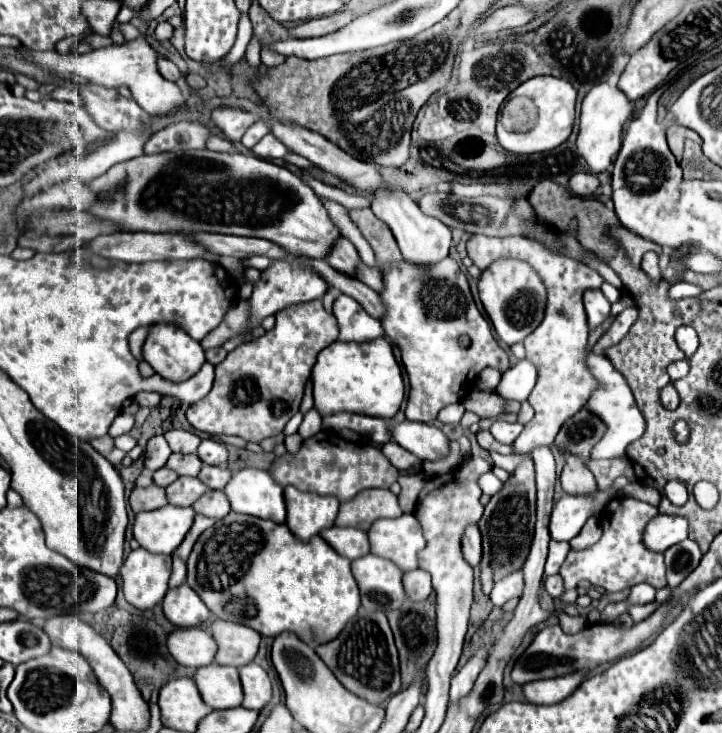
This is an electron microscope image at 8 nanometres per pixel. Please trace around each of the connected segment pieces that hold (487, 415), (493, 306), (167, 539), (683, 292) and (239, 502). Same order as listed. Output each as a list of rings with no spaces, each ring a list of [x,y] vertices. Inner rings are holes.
[[[472,391],[464,401],[466,411],[476,413],[480,419],[494,419],[500,413],[518,413],[520,411],[520,403],[516,401],[506,401],[502,397],[498,397],[494,391],[486,393],[486,391]]]
[[[496,259],[478,279],[478,295],[498,337],[506,345],[524,341],[544,319],[546,287],[540,275],[520,259]]]
[[[166,505],[156,511],[138,513],[134,519],[134,539],[150,553],[172,553],[194,523],[192,507]]]
[[[677,282],[669,289],[669,295],[673,299],[681,299],[684,297],[696,297],[700,295],[704,290],[699,286],[693,285],[688,282]]]
[[[252,467],[240,469],[224,487],[224,495],[236,513],[270,519],[274,523],[286,521],[284,489],[274,483],[268,471]]]

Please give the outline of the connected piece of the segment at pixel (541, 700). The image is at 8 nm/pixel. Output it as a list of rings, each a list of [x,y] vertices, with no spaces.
[[[572,673],[566,677],[556,677],[556,679],[546,679],[546,681],[532,681],[526,683],[524,695],[530,703],[534,705],[554,705],[560,703],[564,697],[572,695],[572,691],[580,685],[584,675]]]

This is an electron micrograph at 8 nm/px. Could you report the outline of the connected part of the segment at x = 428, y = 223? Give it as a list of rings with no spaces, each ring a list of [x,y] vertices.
[[[388,189],[388,191],[376,193],[372,199],[372,211],[394,233],[404,261],[408,261],[412,265],[436,265],[448,257],[448,249],[452,245],[450,229],[442,221],[424,215],[418,209],[418,205],[410,199],[410,195],[406,195],[404,191]]]

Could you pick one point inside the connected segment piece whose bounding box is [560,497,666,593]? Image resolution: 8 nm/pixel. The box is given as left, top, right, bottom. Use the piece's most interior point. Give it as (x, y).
(618, 561)

